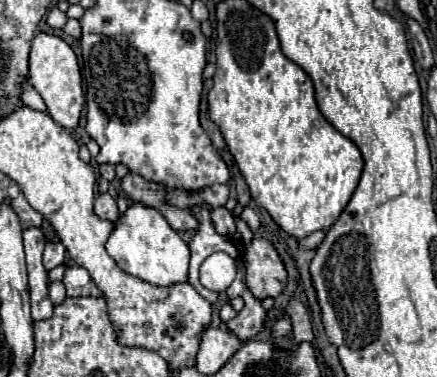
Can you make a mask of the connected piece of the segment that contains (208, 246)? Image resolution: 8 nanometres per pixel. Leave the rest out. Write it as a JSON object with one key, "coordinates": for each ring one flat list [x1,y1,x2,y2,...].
{"coordinates":[[196,210,194,216,198,218,200,226,196,230,196,234,192,236,192,242,190,242,190,252,192,252,192,258,190,258,190,274,188,274,188,282,208,300,208,302,214,302,218,298,218,292,212,292,208,288,204,288,198,280,198,270,202,266,202,262,212,256,214,252,226,252,230,254,232,258,238,256,238,248,236,248,236,242,232,238,226,238,226,236,220,236,214,232,214,226,210,222,210,212,208,210]]}

